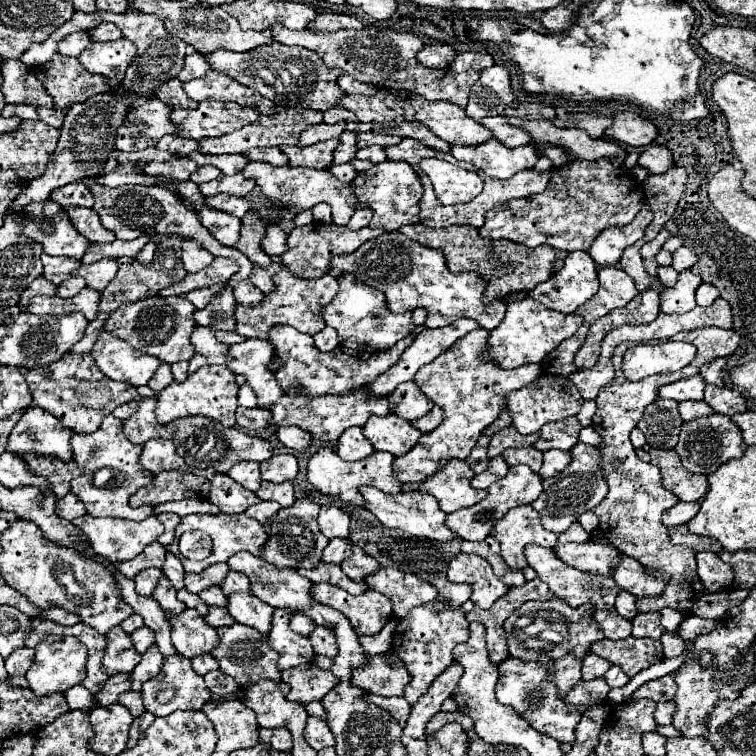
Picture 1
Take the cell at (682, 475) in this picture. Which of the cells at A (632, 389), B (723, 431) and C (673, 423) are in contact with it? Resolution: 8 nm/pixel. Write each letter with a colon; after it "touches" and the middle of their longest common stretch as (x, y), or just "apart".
A: touches (662, 480)
B: touches (685, 467)
C: touches (662, 448)

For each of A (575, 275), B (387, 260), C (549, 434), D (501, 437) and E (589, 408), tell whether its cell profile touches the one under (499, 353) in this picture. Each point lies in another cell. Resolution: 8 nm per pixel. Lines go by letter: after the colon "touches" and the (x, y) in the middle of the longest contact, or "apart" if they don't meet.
A: touches (549, 307)
B: touches (501, 317)
C: apart
D: apart
E: apart

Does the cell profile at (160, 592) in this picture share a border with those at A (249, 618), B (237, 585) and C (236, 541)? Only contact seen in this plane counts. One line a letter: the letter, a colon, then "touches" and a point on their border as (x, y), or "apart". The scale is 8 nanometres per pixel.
A: apart
B: apart
C: apart

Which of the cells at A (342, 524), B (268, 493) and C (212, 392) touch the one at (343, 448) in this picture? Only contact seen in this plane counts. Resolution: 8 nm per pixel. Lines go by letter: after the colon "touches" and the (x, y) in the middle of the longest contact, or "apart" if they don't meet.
A: apart
B: apart
C: apart

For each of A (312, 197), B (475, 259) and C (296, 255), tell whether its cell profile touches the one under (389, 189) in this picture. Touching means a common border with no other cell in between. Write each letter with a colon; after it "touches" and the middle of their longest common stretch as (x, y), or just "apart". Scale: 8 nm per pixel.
A: touches (354, 195)
B: touches (408, 224)
C: touches (377, 228)

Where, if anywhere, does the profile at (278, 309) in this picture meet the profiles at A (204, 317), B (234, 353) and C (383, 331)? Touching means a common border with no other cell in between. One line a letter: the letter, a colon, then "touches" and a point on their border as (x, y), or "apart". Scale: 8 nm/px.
A: touches (234, 316)
B: touches (256, 337)
C: touches (329, 301)

